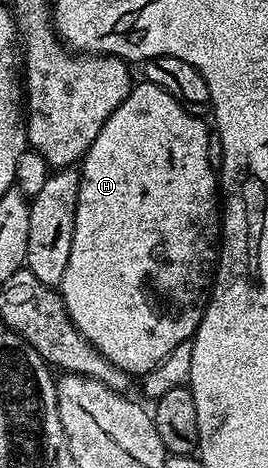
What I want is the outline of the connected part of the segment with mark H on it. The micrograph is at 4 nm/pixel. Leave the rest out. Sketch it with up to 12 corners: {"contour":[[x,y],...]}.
{"contour":[[146,81],[81,160],[73,325],[142,377],[219,261],[211,135]]}

